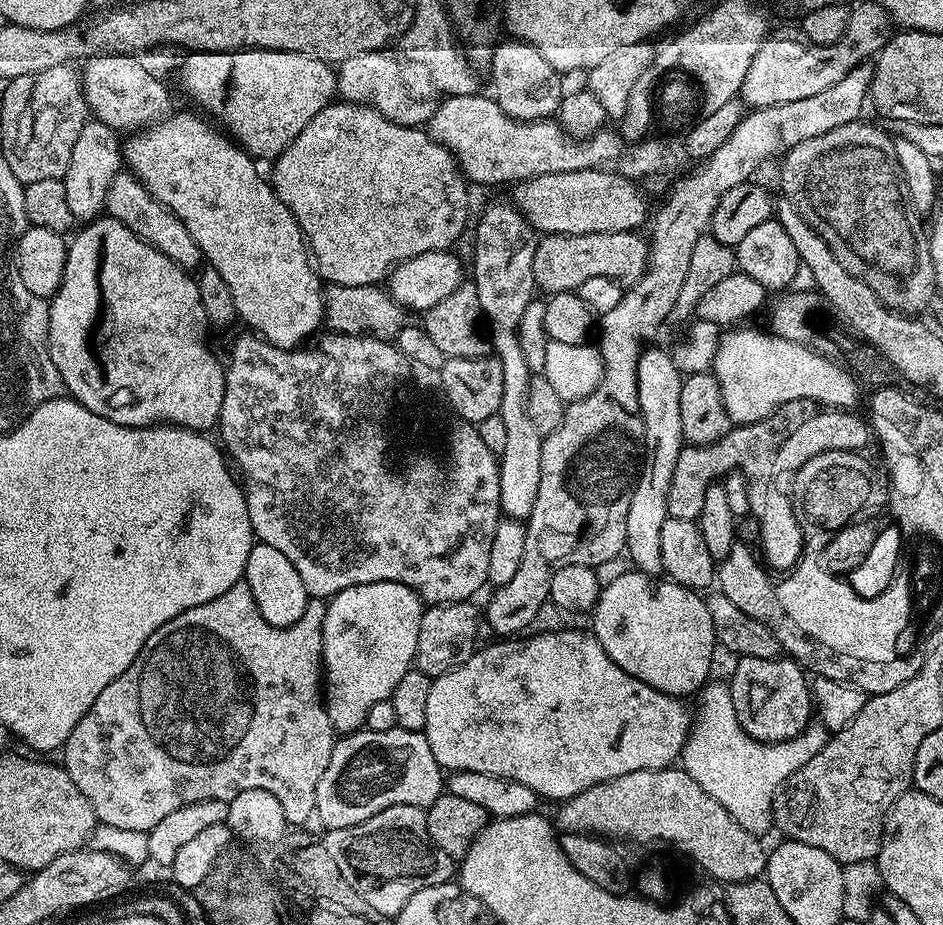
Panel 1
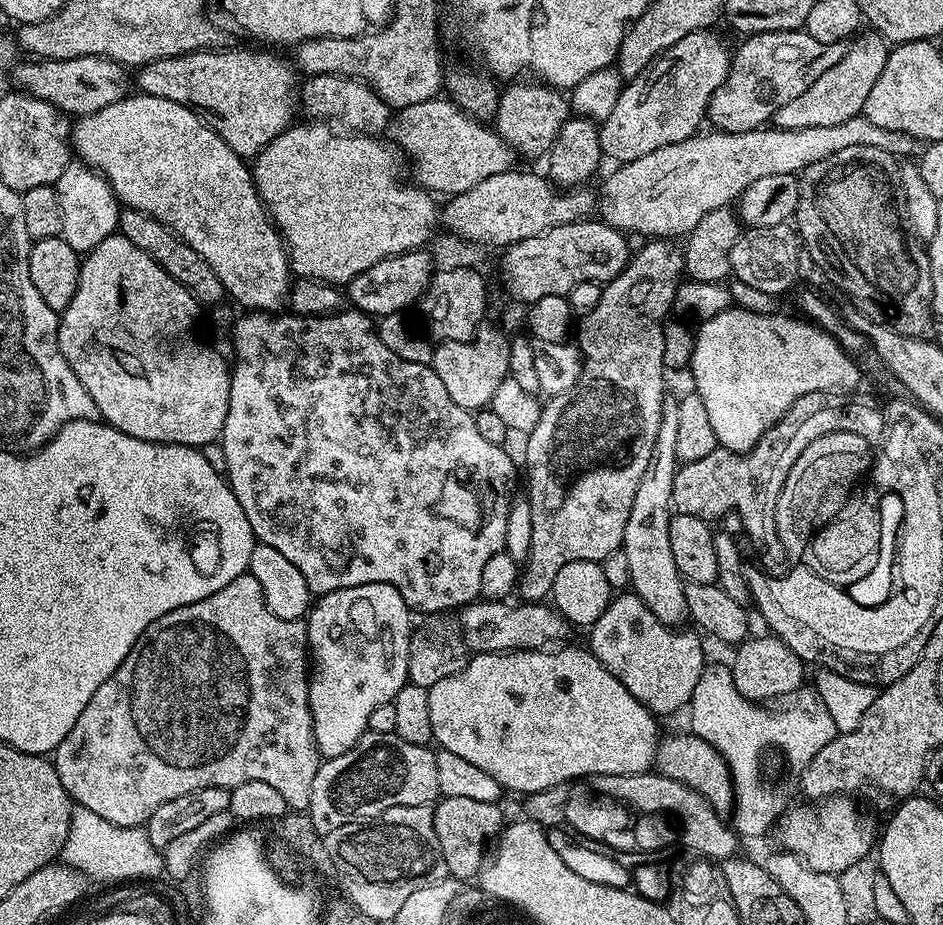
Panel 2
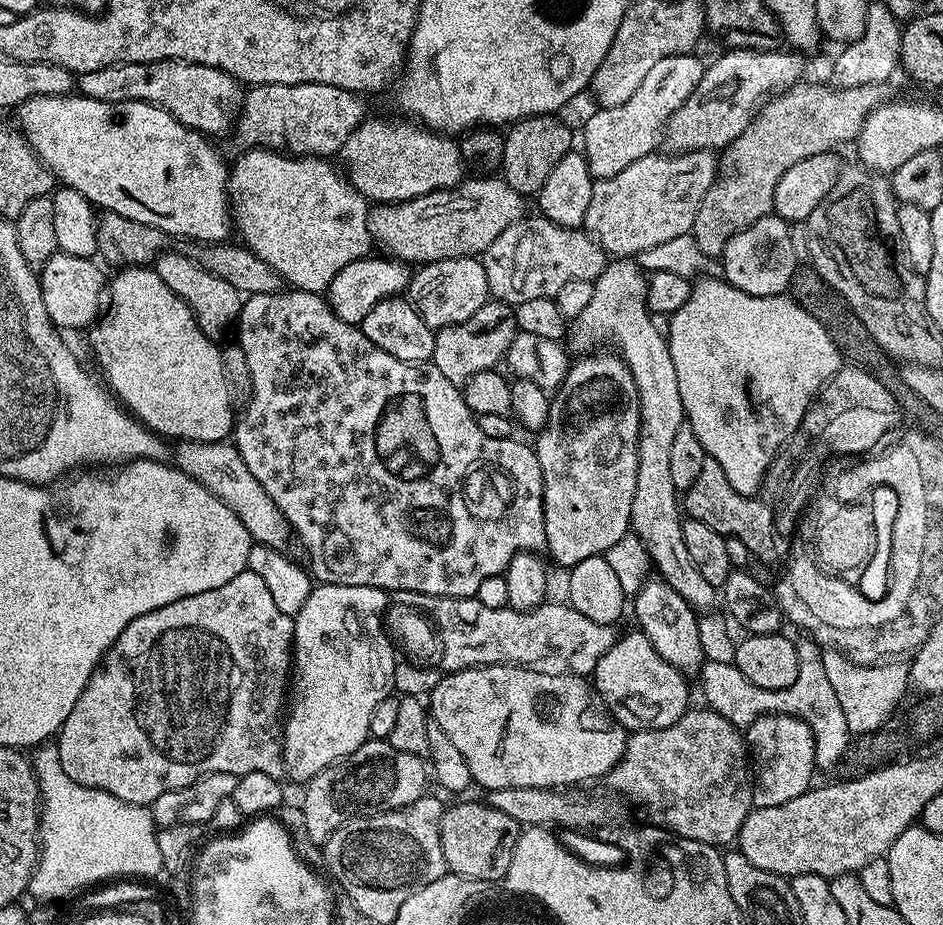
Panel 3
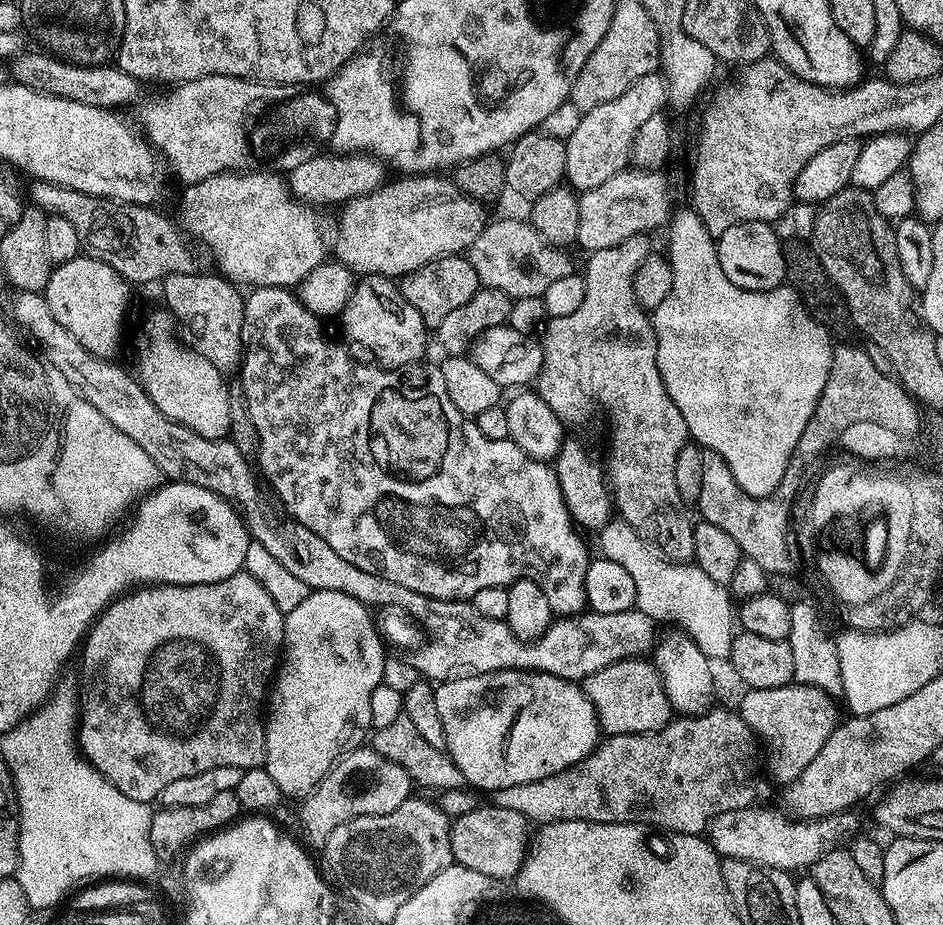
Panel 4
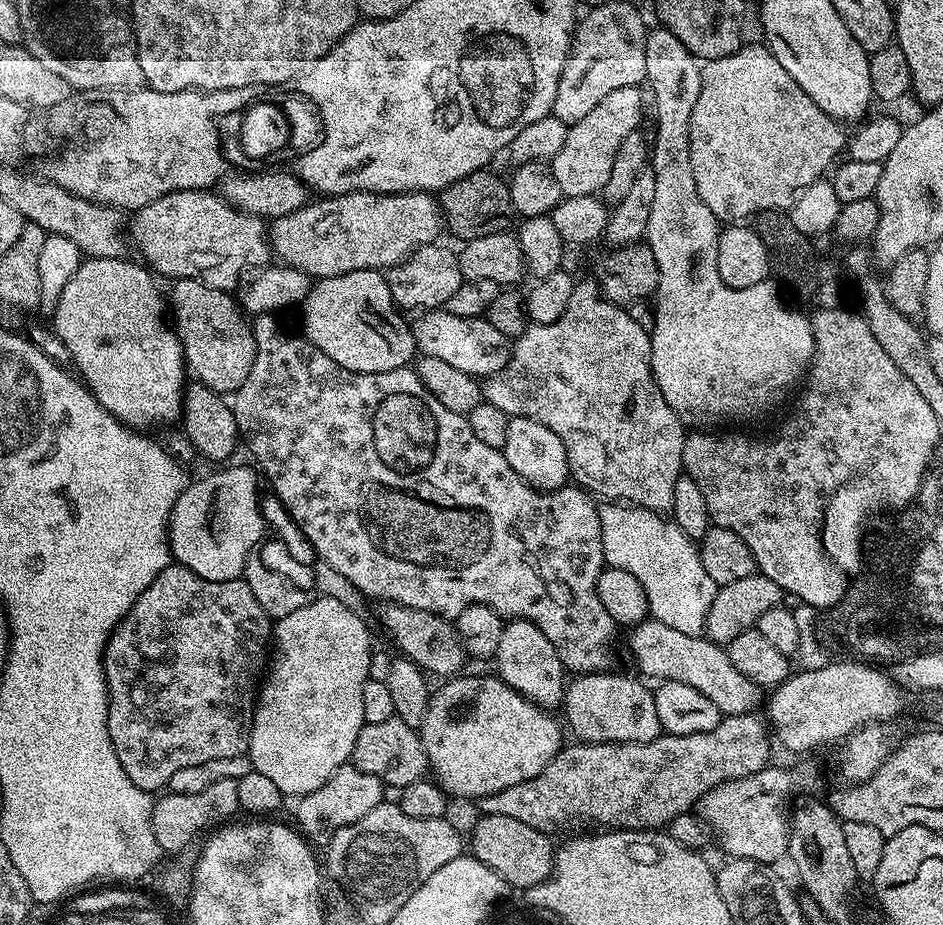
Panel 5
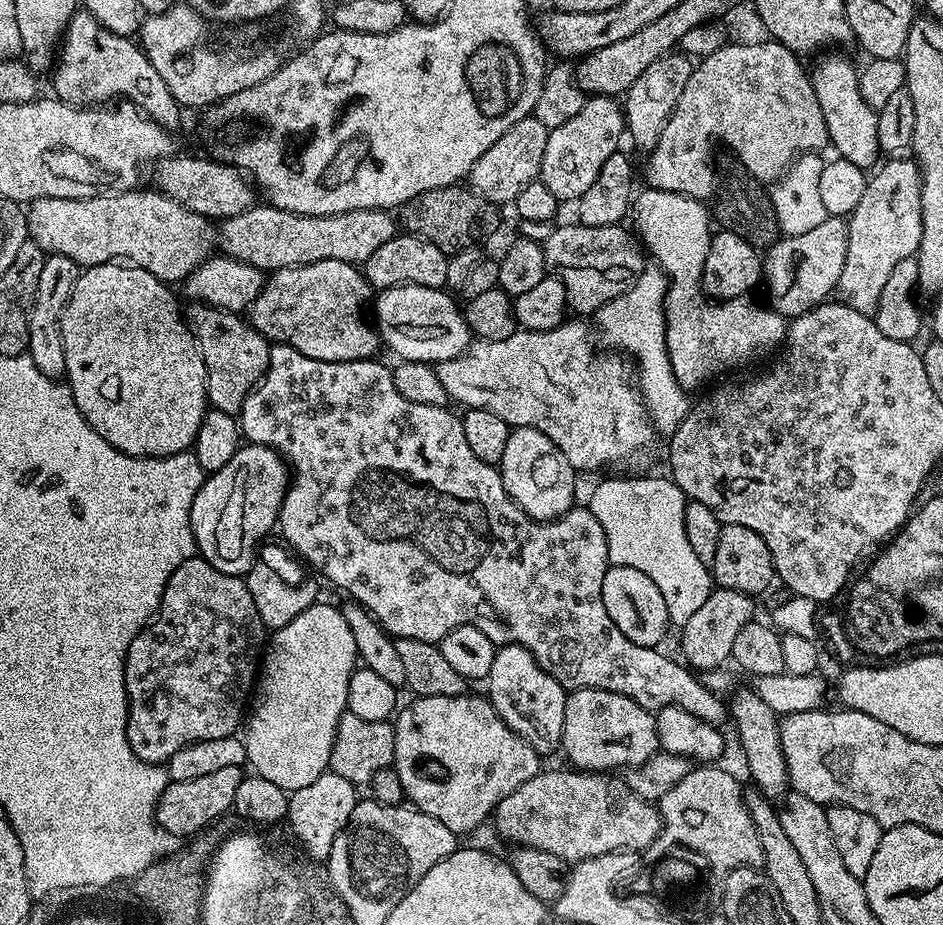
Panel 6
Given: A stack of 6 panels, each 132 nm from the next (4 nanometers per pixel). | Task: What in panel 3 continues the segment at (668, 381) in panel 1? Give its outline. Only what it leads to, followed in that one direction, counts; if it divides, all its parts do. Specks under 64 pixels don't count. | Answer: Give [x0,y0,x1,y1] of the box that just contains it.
[634,578,704,678]

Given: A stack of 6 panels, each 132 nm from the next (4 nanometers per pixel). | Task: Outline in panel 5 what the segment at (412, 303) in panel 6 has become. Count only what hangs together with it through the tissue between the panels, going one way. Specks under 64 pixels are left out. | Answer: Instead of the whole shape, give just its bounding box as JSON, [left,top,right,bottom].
[412,310,512,378]

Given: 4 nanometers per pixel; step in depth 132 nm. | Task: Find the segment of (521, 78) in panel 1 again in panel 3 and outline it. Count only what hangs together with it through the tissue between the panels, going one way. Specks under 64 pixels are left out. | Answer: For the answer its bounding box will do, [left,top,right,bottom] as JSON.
[502,115,573,198]

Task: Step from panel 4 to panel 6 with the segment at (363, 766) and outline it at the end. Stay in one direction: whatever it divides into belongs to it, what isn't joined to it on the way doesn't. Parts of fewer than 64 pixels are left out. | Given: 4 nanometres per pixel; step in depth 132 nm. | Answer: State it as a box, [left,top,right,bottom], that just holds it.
[286,770,358,862]

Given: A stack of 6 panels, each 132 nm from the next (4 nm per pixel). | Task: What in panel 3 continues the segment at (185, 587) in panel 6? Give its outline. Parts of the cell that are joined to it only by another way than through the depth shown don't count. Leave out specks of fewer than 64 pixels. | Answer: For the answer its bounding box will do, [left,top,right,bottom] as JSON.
[56,571,294,806]

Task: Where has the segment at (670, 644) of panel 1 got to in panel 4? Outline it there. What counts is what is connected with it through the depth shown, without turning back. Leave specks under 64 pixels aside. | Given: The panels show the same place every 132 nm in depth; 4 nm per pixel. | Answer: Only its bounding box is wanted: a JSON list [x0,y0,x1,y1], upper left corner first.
[582,659,674,736]

